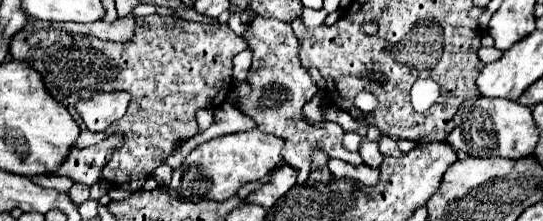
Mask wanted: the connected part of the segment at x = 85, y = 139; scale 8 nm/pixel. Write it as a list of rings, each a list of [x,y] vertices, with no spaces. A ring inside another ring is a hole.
[[[81,125],[81,135],[79,135],[79,139],[75,141],[75,145],[77,145],[77,147],[95,145],[95,143],[103,141],[107,135],[109,135],[109,131],[105,131],[105,133],[91,133],[91,131],[89,131],[85,125]]]

